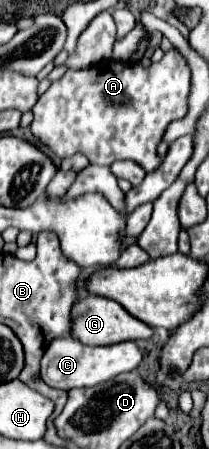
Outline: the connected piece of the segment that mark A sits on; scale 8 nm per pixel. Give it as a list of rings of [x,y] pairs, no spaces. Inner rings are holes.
[[[169,49],[161,61],[143,67],[141,63],[101,63],[83,71],[67,71],[55,81],[33,107],[33,135],[51,147],[61,159],[83,153],[91,165],[111,165],[121,159],[139,163],[145,173],[161,165],[157,145],[171,121],[187,115],[191,69],[179,49]]]

